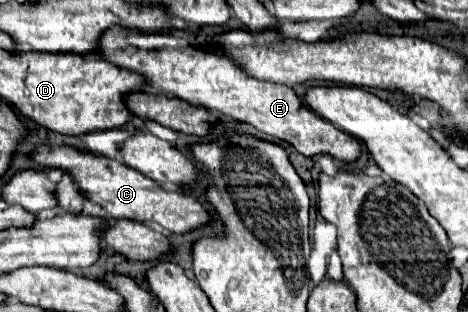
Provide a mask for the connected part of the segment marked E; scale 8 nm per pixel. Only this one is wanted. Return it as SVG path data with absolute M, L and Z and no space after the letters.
M109 28L101 40L103 60L139 72L147 78L149 90L161 94L173 94L185 102L201 104L209 110L217 110L237 122L247 122L259 128L265 134L271 134L287 144L291 144L305 158L317 154L329 154L343 162L355 162L361 156L361 144L355 136L337 130L325 118L319 118L308 105L301 100L293 88L273 82L261 82L253 76L247 76L239 70L239 64L229 56L215 54L211 50L201 50L195 46L181 48L163 40L161 34L141 34L129 28Z

